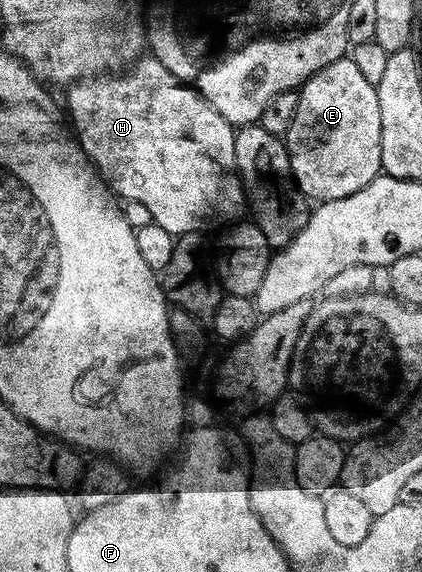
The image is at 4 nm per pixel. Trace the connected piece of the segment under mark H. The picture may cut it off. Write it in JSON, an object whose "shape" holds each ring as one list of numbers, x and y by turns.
{"shape":[[153,55,143,56,133,62,125,71,114,71,109,75,99,75,75,81,73,85,69,86,67,93,70,93,66,97,66,105,70,108,68,121,72,126,73,136,78,144,82,146,82,150,87,157,90,158,91,165,98,170,98,176,119,198,135,201,136,203,144,203,144,207,148,207,148,211,152,211,154,224,164,227,164,231,175,235,198,233,203,231,202,229,208,228,209,225,214,225,217,221,222,221,225,217,232,216,241,205,243,208,242,177,236,167,235,126,231,125,228,119,224,119,224,115,220,115,220,111,216,111,216,107,212,107,212,103,205,101,196,90,188,85,183,85,178,77,172,75,172,71,168,71,168,67,164,67,164,63,157,61]]}

